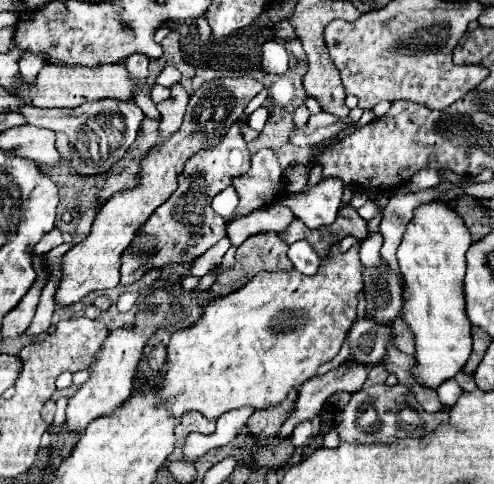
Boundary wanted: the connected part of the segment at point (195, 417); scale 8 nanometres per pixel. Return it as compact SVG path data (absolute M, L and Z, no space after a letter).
M188 412L182 416L182 422L176 426L176 436L178 436L178 440L184 440L190 434L190 430L200 432L204 436L210 436L210 434L214 434L214 428L216 428L216 424L206 420L202 414Z

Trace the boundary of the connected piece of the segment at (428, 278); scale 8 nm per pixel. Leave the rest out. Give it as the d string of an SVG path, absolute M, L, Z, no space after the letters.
M430 200L428 204L420 204L414 210L412 220L406 224L406 232L402 236L402 242L398 246L398 264L404 276L404 320L408 322L410 330L416 336L416 362L414 376L420 384L428 388L436 388L444 380L452 378L458 370L464 368L470 352L472 352L472 324L466 318L464 312L464 290L462 290L462 278L466 272L466 250L470 248L472 238L470 232L466 232L466 224L462 224L462 216L444 200Z

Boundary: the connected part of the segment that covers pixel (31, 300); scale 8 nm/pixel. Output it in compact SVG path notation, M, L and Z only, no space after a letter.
M34 254L34 270L36 270L36 280L34 280L32 288L18 302L18 306L4 318L4 324L2 324L2 336L4 338L14 338L14 336L26 332L26 328L30 326L30 322L36 314L36 306L38 306L42 288L46 284L46 270L44 270L42 254Z

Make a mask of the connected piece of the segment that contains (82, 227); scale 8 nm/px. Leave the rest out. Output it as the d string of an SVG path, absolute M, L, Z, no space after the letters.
M86 210L78 222L78 236L80 238L86 238L88 232L90 232L90 226L94 222L94 210Z

